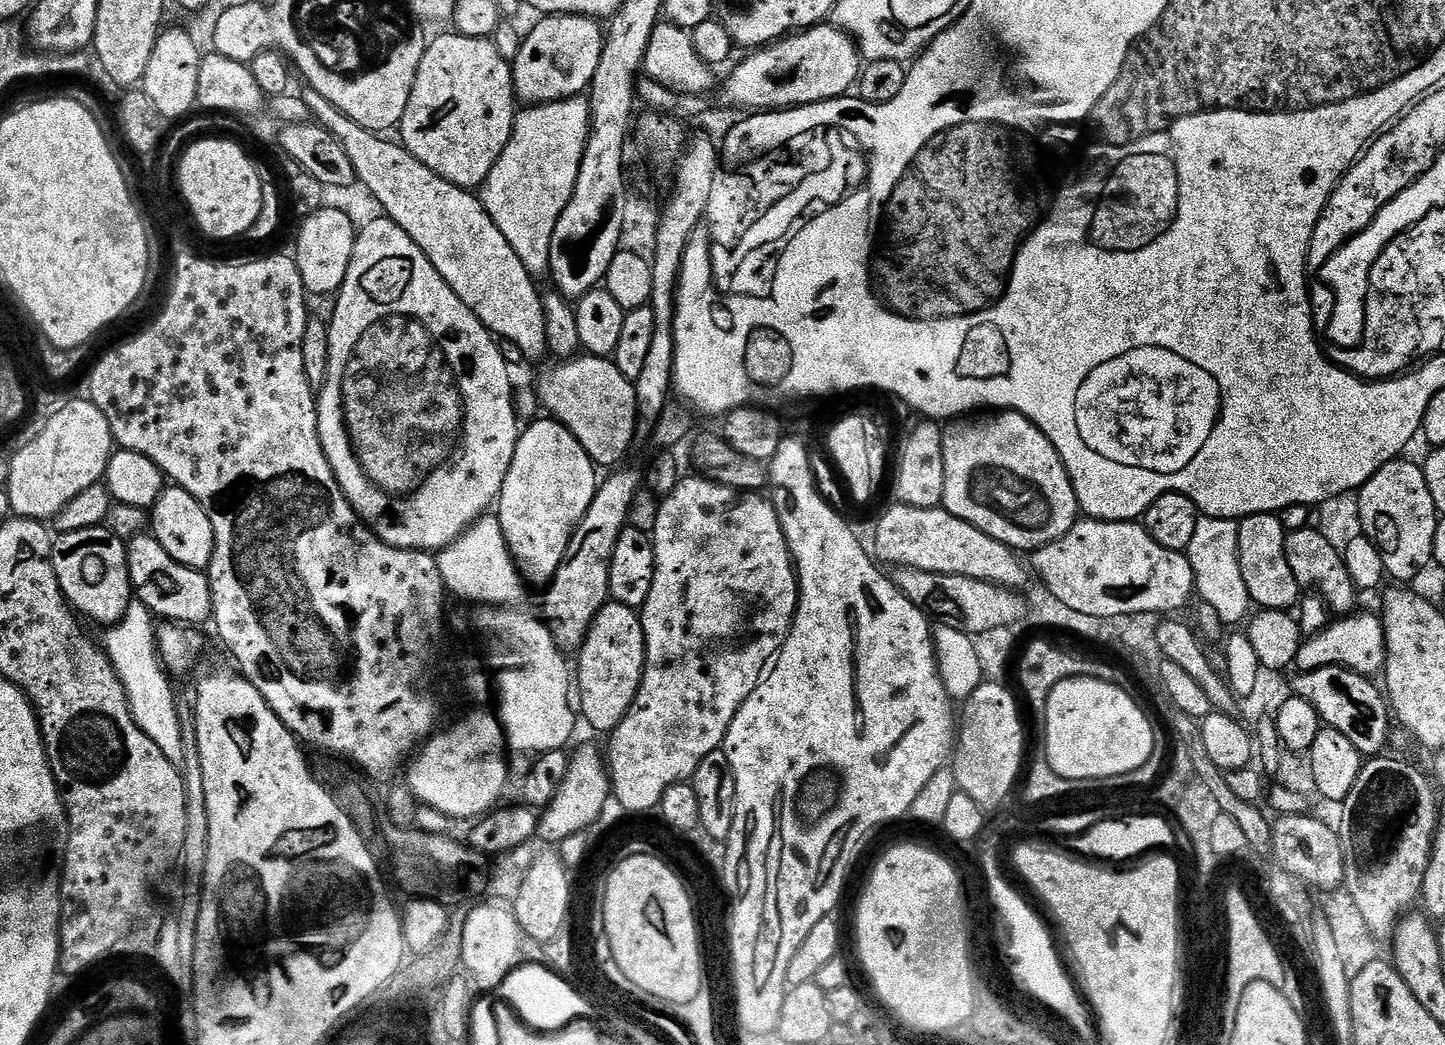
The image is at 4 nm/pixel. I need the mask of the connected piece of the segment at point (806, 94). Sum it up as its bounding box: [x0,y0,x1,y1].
[720,22,862,110]

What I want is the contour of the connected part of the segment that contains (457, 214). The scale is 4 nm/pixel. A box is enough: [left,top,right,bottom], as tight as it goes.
[302,87,549,360]

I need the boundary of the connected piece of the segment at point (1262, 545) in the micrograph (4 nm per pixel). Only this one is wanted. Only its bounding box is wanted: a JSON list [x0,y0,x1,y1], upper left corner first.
[1239,513,1301,611]

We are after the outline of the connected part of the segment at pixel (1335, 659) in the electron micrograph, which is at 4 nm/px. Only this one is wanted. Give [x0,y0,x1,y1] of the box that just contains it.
[1294,612,1386,678]

